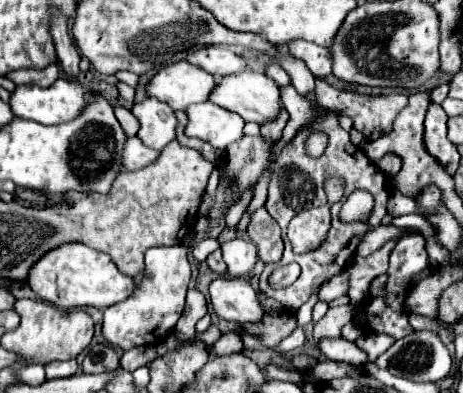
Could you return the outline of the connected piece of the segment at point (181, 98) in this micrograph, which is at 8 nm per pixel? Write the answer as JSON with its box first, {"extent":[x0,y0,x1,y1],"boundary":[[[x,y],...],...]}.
{"extent":[146,63,216,111],"boundary":[[[170,63],[156,71],[146,85],[146,95],[168,103],[176,111],[184,111],[192,103],[204,103],[216,85],[216,79],[186,63]]]}

